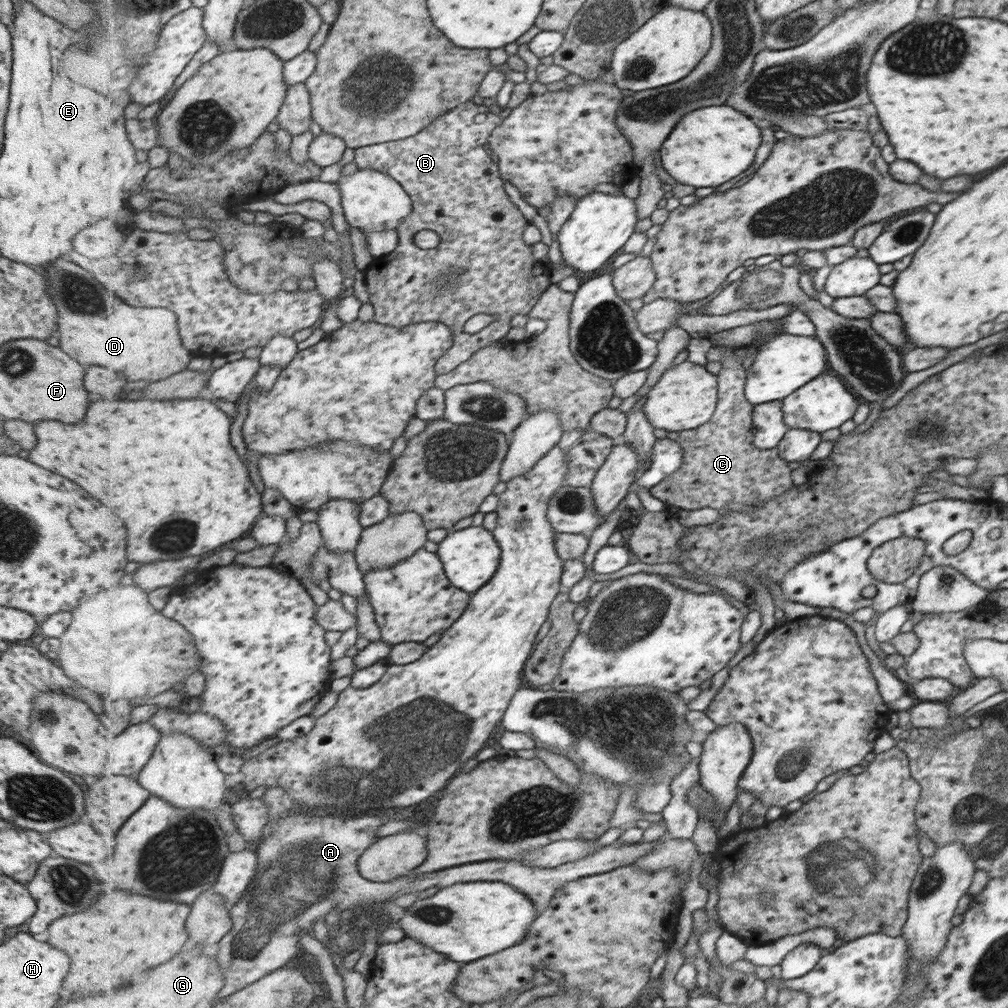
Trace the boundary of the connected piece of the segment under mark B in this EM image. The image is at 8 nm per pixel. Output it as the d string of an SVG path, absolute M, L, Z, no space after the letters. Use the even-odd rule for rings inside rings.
M469 101L437 117L433 124L415 136L355 150L359 169L377 169L400 181L414 204L413 212L397 228L400 246L392 255L374 258L364 270L370 302L375 305L377 312L374 321L395 327L437 321L452 328L454 345L436 364L438 376L455 371L482 348L505 338L511 330L510 321L513 317L518 314L529 316L552 285L551 272L543 263L539 262L539 268L535 268L537 260L533 260L533 245L527 245L523 240L529 223L523 217L523 212L509 200L503 188L504 179L499 176L500 164L491 158L485 148L485 142L502 122L504 119L497 116L495 108ZM481 312L493 314L496 319L477 333L463 332L465 322Z

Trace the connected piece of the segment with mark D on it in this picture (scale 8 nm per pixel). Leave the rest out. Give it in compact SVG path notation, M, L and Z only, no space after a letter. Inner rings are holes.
M81 256L73 257L73 262L55 260L44 267L33 267L35 272L44 276L46 290L52 298L56 308L56 330L58 346L65 354L69 354L79 364L95 364L103 366L107 370L123 372L131 380L163 380L173 374L185 371L187 364L197 354L185 348L184 340L180 335L179 320L177 313L170 308L161 307L136 307L126 303L115 292L113 296L103 294L101 281L98 275L92 275L93 258Z

